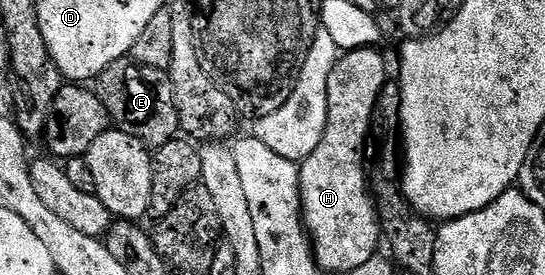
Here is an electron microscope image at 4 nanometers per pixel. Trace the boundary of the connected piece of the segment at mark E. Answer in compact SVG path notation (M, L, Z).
M124 58L105 66L105 70L101 70L101 74L93 81L93 91L97 98L101 98L101 106L105 106L112 125L120 132L142 140L148 149L154 150L165 146L165 142L174 140L180 135L179 111L175 105L175 91L171 85L170 75L164 69L142 68L134 60Z

